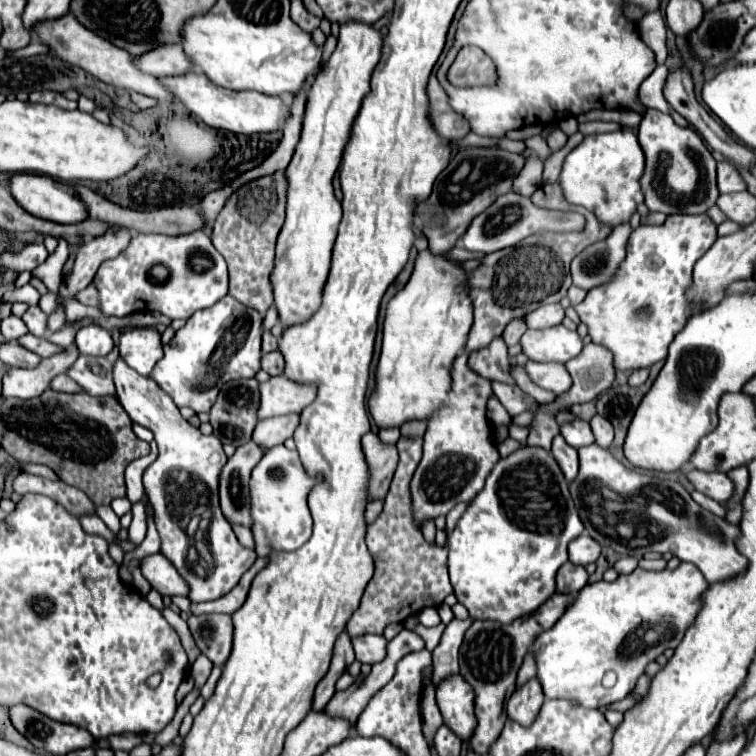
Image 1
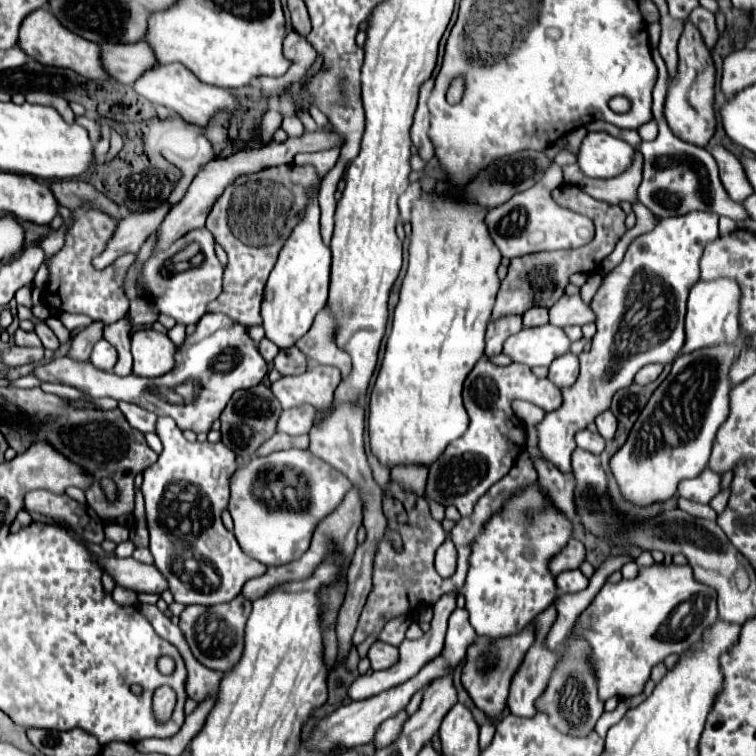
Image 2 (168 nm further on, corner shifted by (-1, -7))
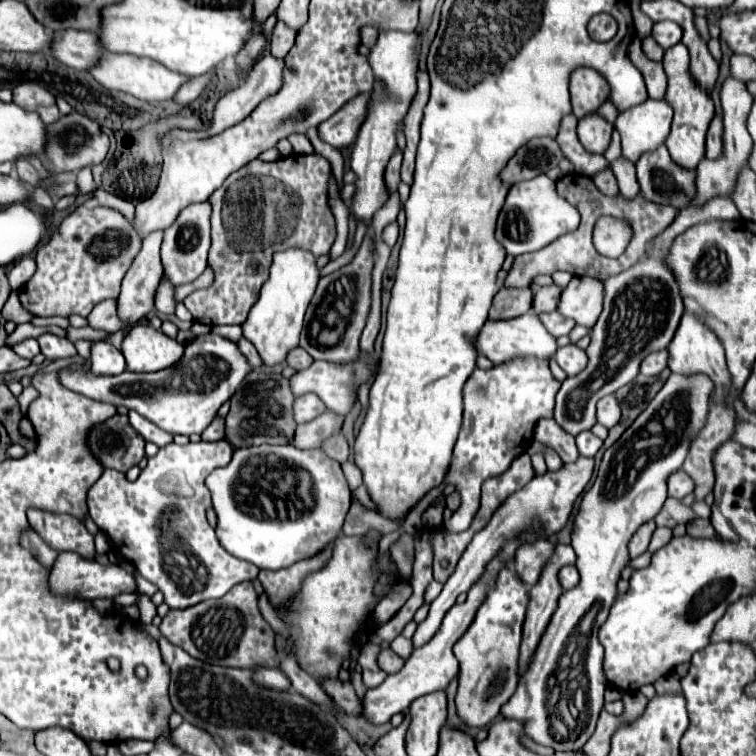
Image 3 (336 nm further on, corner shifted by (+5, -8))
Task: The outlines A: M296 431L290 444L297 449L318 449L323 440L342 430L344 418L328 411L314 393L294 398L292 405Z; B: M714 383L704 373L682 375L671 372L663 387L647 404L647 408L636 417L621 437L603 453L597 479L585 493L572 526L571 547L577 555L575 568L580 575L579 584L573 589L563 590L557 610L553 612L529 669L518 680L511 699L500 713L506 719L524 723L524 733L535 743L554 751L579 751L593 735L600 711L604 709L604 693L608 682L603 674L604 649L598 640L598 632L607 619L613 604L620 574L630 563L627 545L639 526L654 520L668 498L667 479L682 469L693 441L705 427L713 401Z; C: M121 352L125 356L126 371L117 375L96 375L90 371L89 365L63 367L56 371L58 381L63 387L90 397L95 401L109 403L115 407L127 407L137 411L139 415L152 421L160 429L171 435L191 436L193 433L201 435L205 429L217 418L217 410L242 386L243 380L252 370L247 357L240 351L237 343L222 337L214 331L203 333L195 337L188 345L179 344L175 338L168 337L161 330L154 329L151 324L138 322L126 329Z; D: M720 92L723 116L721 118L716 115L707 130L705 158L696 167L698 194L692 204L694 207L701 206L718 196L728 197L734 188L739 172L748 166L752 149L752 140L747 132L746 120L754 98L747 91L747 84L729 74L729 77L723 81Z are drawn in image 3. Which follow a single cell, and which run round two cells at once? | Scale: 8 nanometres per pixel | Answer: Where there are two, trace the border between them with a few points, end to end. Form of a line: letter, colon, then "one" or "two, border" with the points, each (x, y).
A: two, border (327, 411), (325, 410), (310, 420), (296, 425)
B: one
C: two, border (184, 345), (183, 354), (166, 368), (151, 372), (132, 372), (128, 369), (126, 370)
D: two, border (722, 118), (722, 152), (717, 158), (705, 158)

